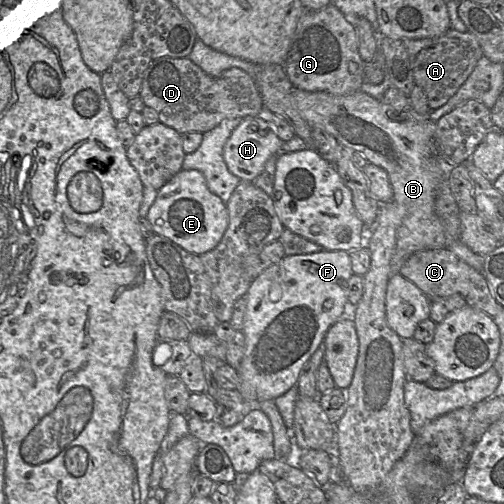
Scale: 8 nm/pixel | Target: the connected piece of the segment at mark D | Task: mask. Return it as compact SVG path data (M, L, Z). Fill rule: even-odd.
M162 57L151 62L145 71L140 97L147 107L153 108L159 120L180 135L190 132L206 133L223 120L257 116L265 107L255 80L240 68L230 68L218 77L211 77L187 58Z

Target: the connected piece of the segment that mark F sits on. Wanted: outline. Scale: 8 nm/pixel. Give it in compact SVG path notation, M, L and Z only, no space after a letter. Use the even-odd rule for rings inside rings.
M322 250L311 254L287 255L253 281L246 295L248 304L243 328L246 348L238 372L238 391L242 401L231 409L220 410L217 419L222 426L231 427L239 423L251 410L259 409L259 402L275 400L297 385L304 365L323 343L328 329L351 310L347 284L352 274L349 252Z

